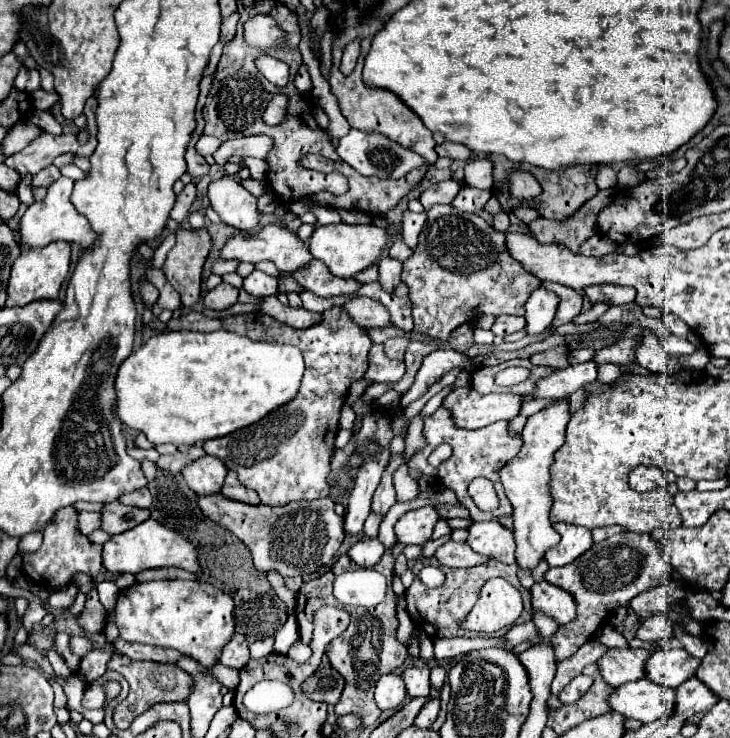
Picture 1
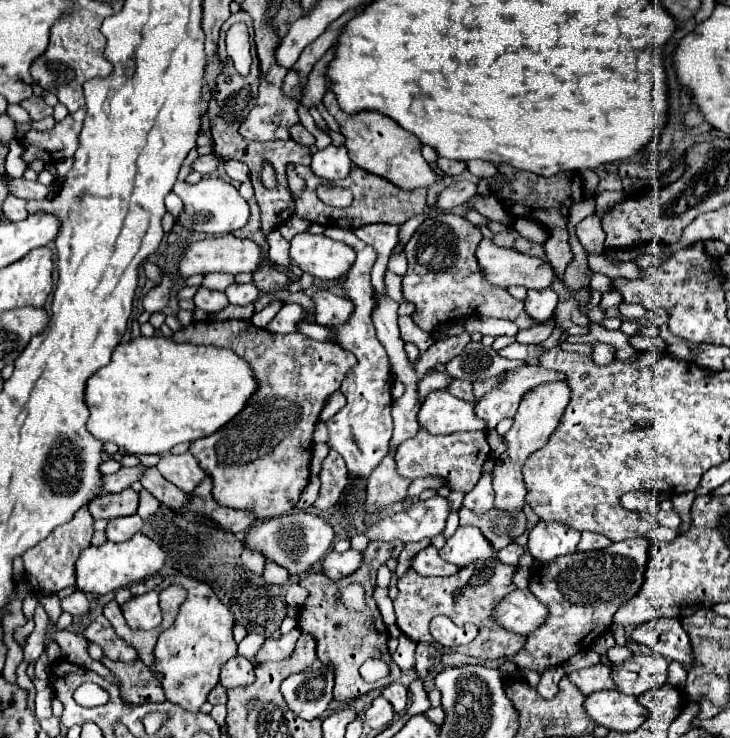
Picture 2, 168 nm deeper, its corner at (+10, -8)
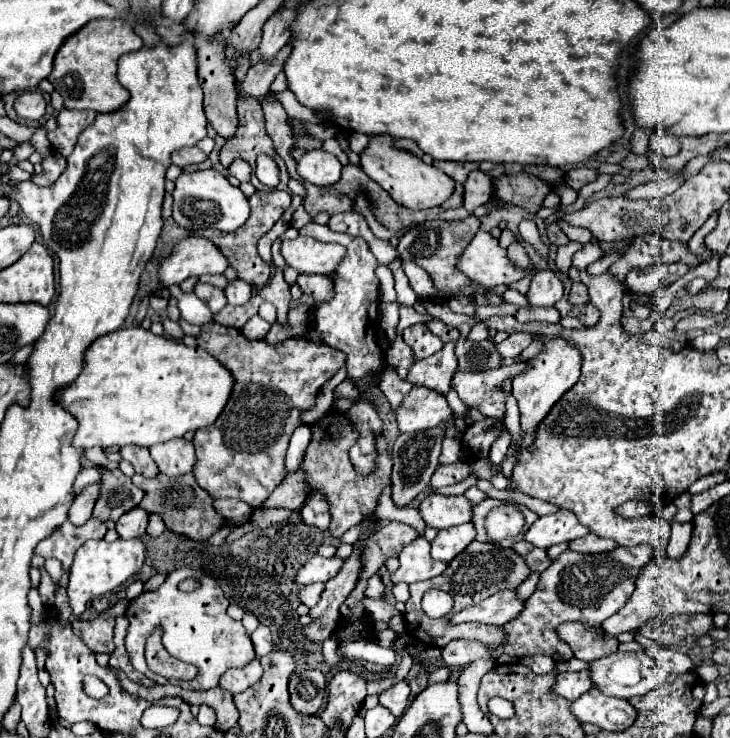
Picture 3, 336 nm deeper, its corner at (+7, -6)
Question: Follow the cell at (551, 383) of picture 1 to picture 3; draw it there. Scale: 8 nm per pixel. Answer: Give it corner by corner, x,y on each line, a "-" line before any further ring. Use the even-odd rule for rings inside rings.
512,364
504,368
494,370
468,370
468,372
456,372
452,376
452,390
458,392
460,400
466,406
472,406
480,410
484,416
502,420
506,414
506,394
502,392
502,382
506,378
514,378
522,370
526,370
528,364

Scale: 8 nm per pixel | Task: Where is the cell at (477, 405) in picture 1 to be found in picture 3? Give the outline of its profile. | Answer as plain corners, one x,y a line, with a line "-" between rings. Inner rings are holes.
412,386
394,414
400,432
422,432
448,420
452,410
442,394
424,386

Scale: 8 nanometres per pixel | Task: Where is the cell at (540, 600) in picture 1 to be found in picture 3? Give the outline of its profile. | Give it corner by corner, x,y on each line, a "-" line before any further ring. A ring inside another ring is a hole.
498,592
472,608
464,608
462,612
454,614
454,622
484,622
484,624
494,624
502,626
516,618
522,612
524,604
516,598
516,592

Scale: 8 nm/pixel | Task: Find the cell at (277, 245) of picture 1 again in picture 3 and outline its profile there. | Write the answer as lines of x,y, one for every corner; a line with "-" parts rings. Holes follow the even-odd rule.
184,238
160,262
158,282
160,286
172,286
184,282
190,276
222,274
226,268
228,260
210,240

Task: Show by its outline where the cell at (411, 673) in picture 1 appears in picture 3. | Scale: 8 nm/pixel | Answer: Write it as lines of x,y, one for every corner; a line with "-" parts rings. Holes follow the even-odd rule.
402,680
398,684
394,684
392,688
388,688
386,692
380,694
380,700
378,704
388,708
396,718
400,718
408,706
408,694
410,694
410,688
408,684

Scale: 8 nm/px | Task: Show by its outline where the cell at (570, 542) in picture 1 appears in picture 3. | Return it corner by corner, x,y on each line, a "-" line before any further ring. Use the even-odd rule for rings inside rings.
558,510
548,516
538,516
538,520
524,534
524,540
538,548
550,548
560,542
572,542
576,538
582,538
588,532
590,530
578,522
574,512

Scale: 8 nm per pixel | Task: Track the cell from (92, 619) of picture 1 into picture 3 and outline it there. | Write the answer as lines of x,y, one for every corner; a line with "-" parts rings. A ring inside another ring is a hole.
120,600
116,602
112,608
108,608
106,612
102,612
98,618
94,620
74,620
72,622
72,630
76,632
76,636
80,636
80,640
96,654
96,652
106,652
110,654
114,650
114,620
116,616
110,610
124,610
126,602

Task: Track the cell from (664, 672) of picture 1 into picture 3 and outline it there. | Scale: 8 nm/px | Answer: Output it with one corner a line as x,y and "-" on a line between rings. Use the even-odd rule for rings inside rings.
614,652
612,656
604,656
600,660
590,662
590,680
594,688
602,694
630,700
632,696
642,696
654,688
658,688
658,668
656,662
644,652

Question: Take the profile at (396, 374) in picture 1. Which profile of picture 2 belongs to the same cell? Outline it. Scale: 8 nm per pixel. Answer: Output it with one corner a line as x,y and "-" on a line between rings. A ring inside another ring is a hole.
325,228
325,236
349,244
357,252
357,262
351,266
347,280
343,282
343,288
349,294
349,300
355,304
355,312
351,320
345,326
333,328
335,330
335,342
341,344
345,350
353,352
357,356
357,366
349,370
341,384
341,392
347,398
347,404
343,410
339,410
331,420
327,420
329,426
329,448
337,450
345,464
347,472
353,478
365,478
371,476
371,472
381,464
381,460
387,454
389,440
393,434
393,418
391,418
391,384
393,384
393,374
391,374
391,364
387,358
387,352
383,344
375,336
375,326
371,320
371,310
375,306
373,298
373,286
371,286
371,266
375,264
375,250
361,242
353,230
345,228

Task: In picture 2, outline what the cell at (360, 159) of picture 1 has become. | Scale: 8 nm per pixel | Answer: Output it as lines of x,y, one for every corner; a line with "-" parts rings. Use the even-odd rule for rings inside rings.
327,146
325,150
317,150
313,154
313,162
311,162
311,170
325,178
325,180
341,180
349,176
353,160
347,154
345,146

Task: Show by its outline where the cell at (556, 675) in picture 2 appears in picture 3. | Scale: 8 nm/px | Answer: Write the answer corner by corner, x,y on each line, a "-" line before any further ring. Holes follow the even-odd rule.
526,656
526,658
520,658
526,666
530,666
536,674
552,674
552,668
554,668
554,660
548,658
548,656

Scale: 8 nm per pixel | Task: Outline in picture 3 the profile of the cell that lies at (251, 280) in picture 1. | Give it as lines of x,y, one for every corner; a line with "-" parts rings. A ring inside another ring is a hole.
232,280
228,282
226,286
226,298
228,298
228,304
232,306
240,306
240,304
246,304
252,296
252,286
244,280

